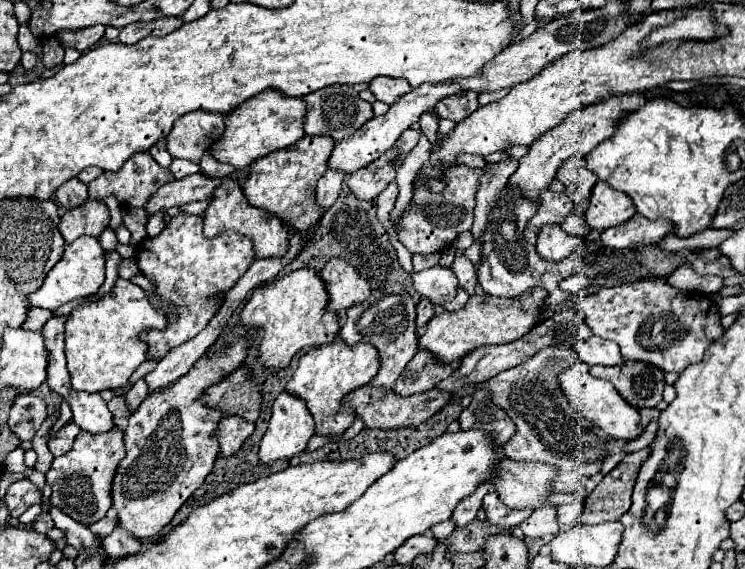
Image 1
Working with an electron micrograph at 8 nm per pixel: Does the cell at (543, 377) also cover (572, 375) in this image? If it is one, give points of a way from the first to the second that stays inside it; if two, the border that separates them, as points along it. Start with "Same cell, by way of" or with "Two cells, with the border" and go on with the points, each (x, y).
Two cells, with the border (578, 359), (575, 363), (562, 369), (555, 380), (558, 387), (567, 397), (569, 404), (580, 415), (583, 415), (583, 418), (588, 423), (595, 425)

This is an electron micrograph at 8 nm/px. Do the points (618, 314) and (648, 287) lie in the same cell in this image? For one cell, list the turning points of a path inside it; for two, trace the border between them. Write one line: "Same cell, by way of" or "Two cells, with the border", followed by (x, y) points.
Same cell, by way of (630, 302), (640, 290)

